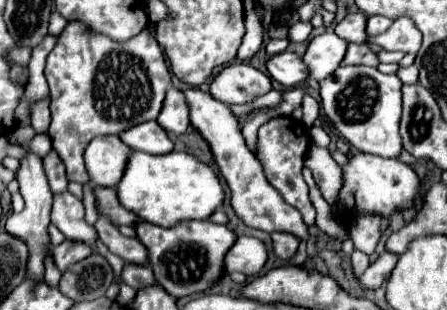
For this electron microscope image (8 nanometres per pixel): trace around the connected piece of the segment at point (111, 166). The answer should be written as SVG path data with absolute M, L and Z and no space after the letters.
M117 135L95 137L85 149L85 165L95 185L115 187L127 167L133 149Z

